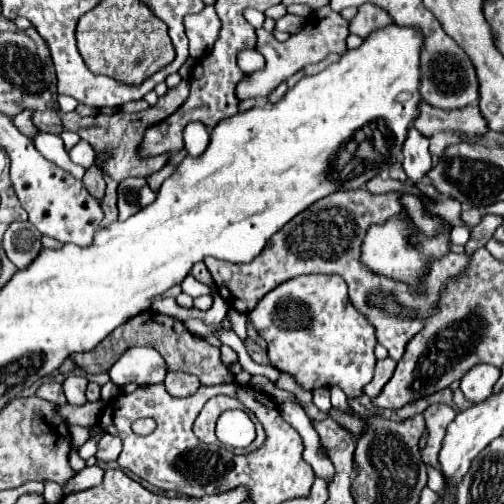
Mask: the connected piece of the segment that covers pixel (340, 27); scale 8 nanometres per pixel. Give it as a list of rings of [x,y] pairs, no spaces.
[[[322,6],[318,10],[312,10],[312,14],[306,18],[306,24],[300,32],[292,34],[286,42],[278,42],[272,32],[266,32],[264,28],[256,30],[256,50],[264,56],[266,64],[262,70],[246,74],[240,84],[236,86],[236,98],[248,100],[248,98],[268,98],[268,94],[282,82],[286,82],[292,74],[302,70],[308,64],[322,62],[328,54],[344,54],[346,52],[346,38],[348,38],[348,20],[344,20],[338,12],[334,12],[330,6]]]

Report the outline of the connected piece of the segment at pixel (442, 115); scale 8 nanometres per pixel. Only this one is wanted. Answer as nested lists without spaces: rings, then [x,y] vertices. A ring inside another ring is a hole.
[[[426,102],[418,104],[418,118],[414,120],[414,128],[424,136],[432,136],[434,132],[464,132],[464,134],[486,134],[486,122],[478,110],[478,106],[466,106],[464,110],[436,110]]]

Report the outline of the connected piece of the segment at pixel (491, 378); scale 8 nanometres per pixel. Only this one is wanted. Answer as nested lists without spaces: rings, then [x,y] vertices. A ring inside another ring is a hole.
[[[488,364],[474,366],[462,380],[460,380],[460,390],[464,392],[464,398],[472,404],[486,400],[492,394],[494,384],[500,378],[500,370]]]

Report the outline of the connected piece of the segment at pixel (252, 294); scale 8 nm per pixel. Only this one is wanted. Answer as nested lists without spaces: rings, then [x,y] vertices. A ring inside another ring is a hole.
[[[364,188],[352,190],[352,192],[344,190],[340,194],[330,194],[330,198],[322,198],[320,202],[312,204],[312,208],[304,210],[304,214],[298,214],[292,222],[288,222],[282,230],[278,230],[272,236],[272,242],[264,248],[264,252],[260,256],[256,256],[250,264],[228,264],[228,262],[220,262],[214,258],[204,260],[204,264],[208,266],[208,270],[216,282],[218,294],[226,300],[226,304],[230,308],[234,308],[236,312],[242,312],[242,314],[248,314],[250,310],[254,310],[254,306],[264,298],[264,294],[268,294],[270,290],[274,290],[276,286],[280,286],[282,282],[286,282],[290,278],[296,278],[302,274],[338,274],[338,276],[342,276],[348,284],[348,292],[350,292],[350,300],[352,300],[354,308],[362,316],[366,316],[366,320],[376,330],[378,344],[382,344],[388,350],[390,358],[394,358],[398,362],[404,354],[408,340],[422,330],[422,320],[420,318],[414,318],[414,320],[392,318],[380,310],[372,310],[372,306],[368,306],[368,300],[366,300],[368,290],[374,290],[376,286],[380,286],[380,290],[388,290],[388,292],[396,294],[400,304],[410,306],[410,308],[418,310],[422,316],[426,316],[426,314],[430,314],[432,306],[438,302],[438,294],[440,294],[444,282],[450,276],[458,276],[470,262],[470,258],[466,258],[466,254],[446,254],[438,260],[432,260],[428,264],[426,276],[420,280],[424,284],[420,284],[420,290],[414,296],[406,294],[404,282],[374,274],[366,264],[362,264],[360,248],[362,248],[368,228],[374,224],[384,224],[394,216],[400,216],[404,212],[400,198],[402,198],[402,192],[370,194]],[[222,268],[230,270],[230,278],[220,276]]]

